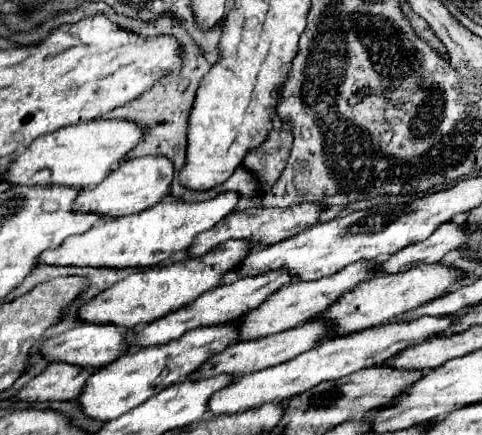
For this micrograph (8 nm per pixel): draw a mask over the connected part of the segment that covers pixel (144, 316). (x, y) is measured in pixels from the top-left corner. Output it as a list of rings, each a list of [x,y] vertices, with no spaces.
[[[227,240],[225,244],[219,244],[211,252],[207,252],[201,258],[183,258],[181,262],[163,266],[163,268],[145,268],[143,272],[135,272],[119,282],[115,282],[111,288],[99,292],[93,300],[85,302],[77,318],[81,322],[91,322],[91,324],[121,324],[123,328],[135,328],[141,324],[149,324],[157,320],[159,316],[165,316],[167,312],[179,310],[187,304],[191,304],[197,296],[203,292],[217,288],[223,280],[225,274],[237,268],[237,264],[249,254],[251,250],[247,248],[247,242],[243,240]]]

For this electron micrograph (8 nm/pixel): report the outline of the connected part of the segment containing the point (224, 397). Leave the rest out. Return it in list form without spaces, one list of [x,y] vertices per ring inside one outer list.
[[[459,312],[453,318],[425,316],[415,322],[403,322],[403,324],[389,322],[381,328],[369,328],[369,330],[353,332],[349,336],[337,336],[337,338],[325,340],[323,344],[319,344],[319,348],[311,348],[311,352],[303,352],[303,356],[295,356],[295,360],[277,364],[275,368],[259,370],[255,374],[241,376],[235,384],[231,384],[231,388],[221,388],[219,392],[215,392],[215,396],[211,396],[211,404],[207,404],[209,412],[213,416],[217,416],[217,414],[231,414],[231,412],[245,412],[247,408],[259,408],[265,402],[283,402],[291,396],[307,392],[309,388],[317,386],[319,382],[337,380],[337,378],[357,372],[357,370],[381,364],[381,362],[393,358],[395,354],[399,354],[401,350],[427,340],[431,334],[447,330],[459,316],[463,316],[463,312]]]

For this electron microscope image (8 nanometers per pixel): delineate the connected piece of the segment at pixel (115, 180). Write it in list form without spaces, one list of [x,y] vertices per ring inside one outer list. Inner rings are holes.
[[[145,156],[135,160],[125,160],[119,164],[117,170],[109,172],[103,182],[99,182],[95,188],[81,190],[73,210],[75,212],[91,212],[99,216],[127,216],[137,214],[157,202],[161,202],[169,194],[169,184],[173,180],[173,164],[163,156]]]

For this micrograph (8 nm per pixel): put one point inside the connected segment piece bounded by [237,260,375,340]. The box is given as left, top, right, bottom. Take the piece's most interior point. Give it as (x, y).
(297, 302)

